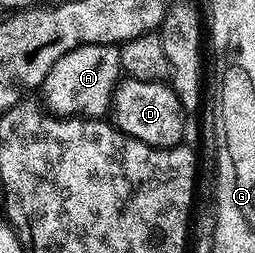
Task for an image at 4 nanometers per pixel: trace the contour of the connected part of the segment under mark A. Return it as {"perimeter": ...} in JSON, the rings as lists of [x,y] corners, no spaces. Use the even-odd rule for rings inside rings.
{"perimeter":[[[90,44],[79,46],[54,64],[46,76],[42,87],[42,102],[51,113],[57,116],[83,116],[104,118],[111,111],[112,95],[121,81],[120,46]]]}

